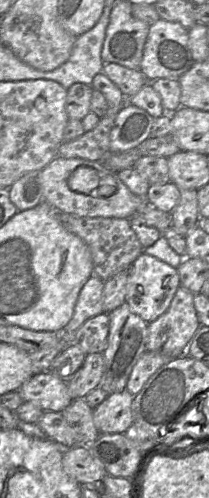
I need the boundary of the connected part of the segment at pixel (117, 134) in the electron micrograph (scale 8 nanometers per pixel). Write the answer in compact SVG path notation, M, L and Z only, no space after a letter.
M127 102L118 112L110 132L110 153L133 149L150 137L155 118Z

